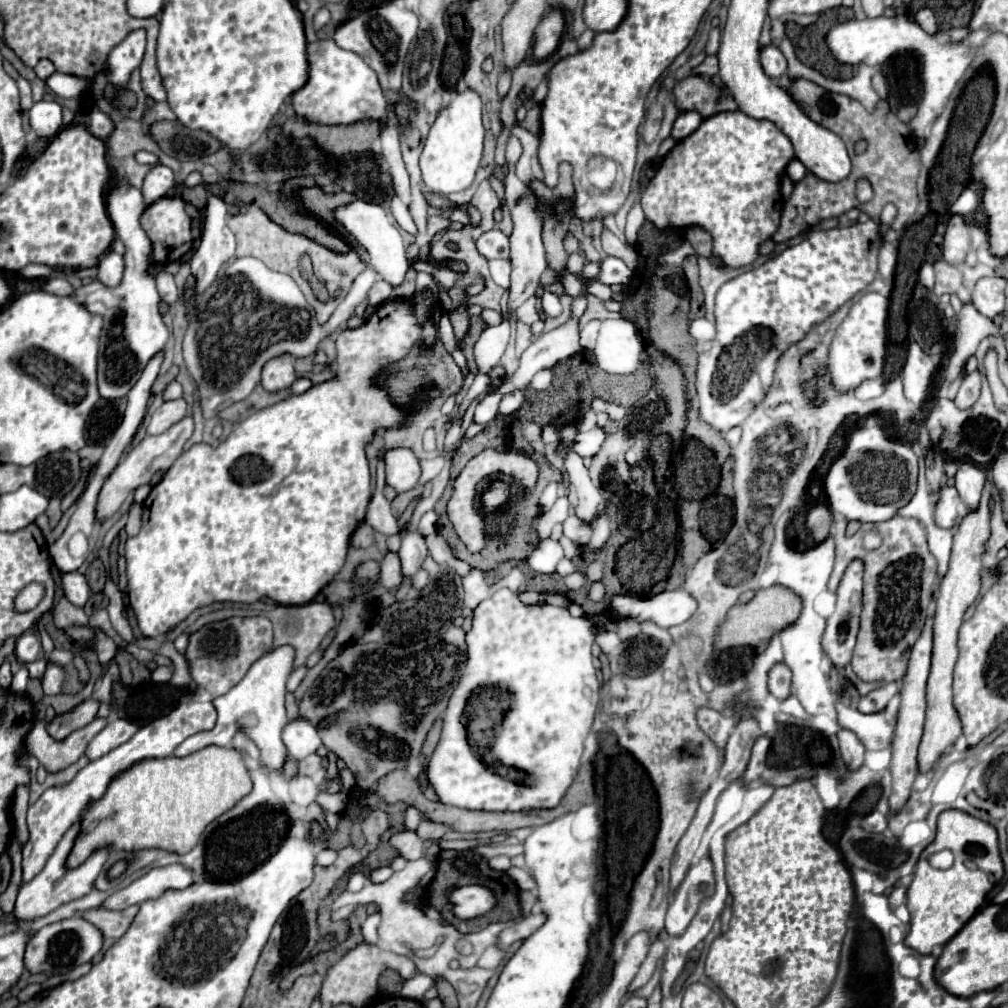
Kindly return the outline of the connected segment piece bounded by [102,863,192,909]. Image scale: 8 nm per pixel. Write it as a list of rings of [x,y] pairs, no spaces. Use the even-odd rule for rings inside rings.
[[[174,863],[168,867],[156,867],[150,869],[140,879],[132,881],[128,887],[112,893],[102,907],[108,909],[126,909],[130,905],[140,905],[148,899],[158,899],[158,895],[164,895],[170,889],[186,889],[192,885],[192,869]]]

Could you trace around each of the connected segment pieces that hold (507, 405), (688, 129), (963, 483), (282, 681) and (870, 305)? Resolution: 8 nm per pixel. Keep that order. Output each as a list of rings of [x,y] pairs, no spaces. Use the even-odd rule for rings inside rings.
[[[514,391],[510,395],[506,395],[500,403],[500,415],[510,415],[514,411],[518,411],[522,405],[526,403],[526,395],[522,391]]]
[[[680,111],[680,115],[674,121],[674,127],[672,127],[674,141],[682,141],[686,135],[696,131],[700,121],[702,121],[702,115],[698,115],[698,111]]]
[[[966,459],[958,461],[958,473],[956,473],[956,489],[966,505],[966,509],[976,509],[980,501],[980,491],[986,481],[984,469],[974,467],[974,463],[966,463]]]
[[[274,647],[274,649],[270,649],[264,657],[260,657],[250,667],[246,677],[238,685],[234,685],[226,695],[214,699],[214,705],[216,705],[216,711],[218,711],[216,727],[212,731],[202,731],[202,733],[196,733],[196,735],[188,737],[180,747],[176,747],[174,755],[184,757],[184,755],[200,751],[208,745],[228,747],[232,737],[238,731],[242,731],[244,735],[248,735],[260,747],[262,767],[280,771],[280,767],[282,767],[282,763],[288,755],[288,751],[286,751],[286,747],[280,739],[280,733],[282,733],[282,727],[288,723],[286,709],[284,709],[284,695],[286,695],[286,681],[288,681],[292,671],[294,671],[294,647]]]
[[[864,293],[848,313],[848,317],[838,327],[834,341],[830,345],[830,377],[838,389],[852,389],[864,379],[876,379],[882,375],[884,351],[886,351],[886,317],[888,299],[878,293]]]

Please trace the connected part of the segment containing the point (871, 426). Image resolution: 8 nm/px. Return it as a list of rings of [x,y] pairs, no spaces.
[[[868,417],[864,427],[858,427],[850,433],[846,449],[828,469],[826,479],[824,479],[824,489],[826,489],[830,511],[842,513],[846,519],[856,519],[860,523],[888,521],[890,517],[896,515],[896,511],[900,507],[904,507],[912,499],[912,495],[916,491],[916,477],[918,477],[918,459],[916,459],[912,447],[906,441],[892,439],[886,433],[886,429],[878,425],[876,417]]]

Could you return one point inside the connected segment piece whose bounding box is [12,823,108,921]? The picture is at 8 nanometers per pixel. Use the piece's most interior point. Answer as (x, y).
(53, 886)

